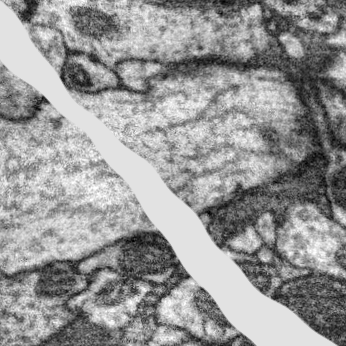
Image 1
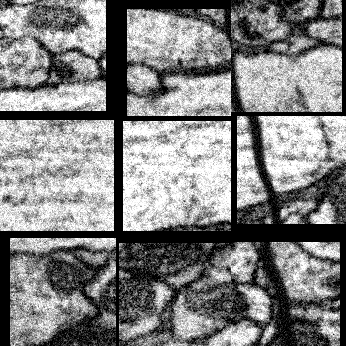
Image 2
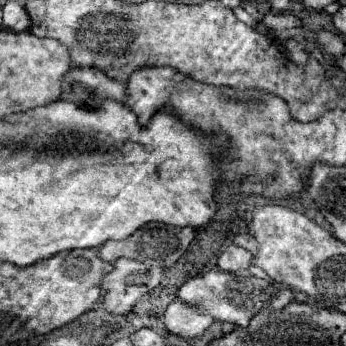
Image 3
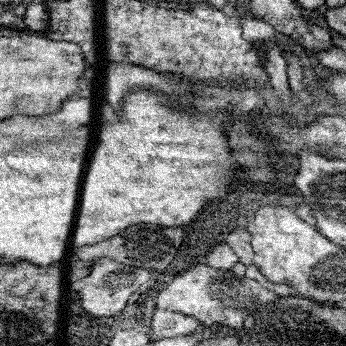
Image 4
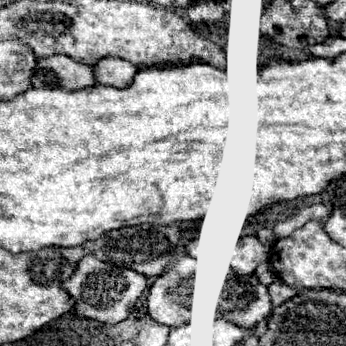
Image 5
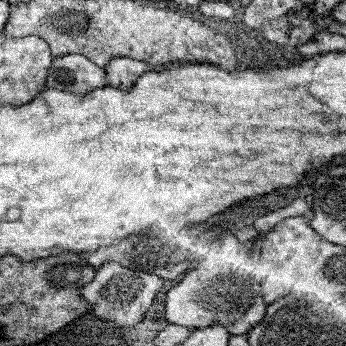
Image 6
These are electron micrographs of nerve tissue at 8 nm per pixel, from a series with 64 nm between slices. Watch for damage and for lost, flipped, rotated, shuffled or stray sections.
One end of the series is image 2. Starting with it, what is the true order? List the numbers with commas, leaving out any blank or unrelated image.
2, 5, 6, 1, 4, 3

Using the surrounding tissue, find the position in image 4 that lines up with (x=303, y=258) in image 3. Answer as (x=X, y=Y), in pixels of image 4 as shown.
(x=295, y=257)

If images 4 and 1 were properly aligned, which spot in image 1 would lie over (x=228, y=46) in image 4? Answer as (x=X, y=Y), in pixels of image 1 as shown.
(x=250, y=34)

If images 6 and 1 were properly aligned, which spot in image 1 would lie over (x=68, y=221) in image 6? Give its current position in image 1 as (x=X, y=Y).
(x=51, y=231)

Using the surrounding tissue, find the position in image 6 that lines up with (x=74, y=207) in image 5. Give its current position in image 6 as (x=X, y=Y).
(x=92, y=211)

